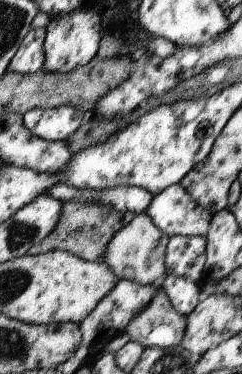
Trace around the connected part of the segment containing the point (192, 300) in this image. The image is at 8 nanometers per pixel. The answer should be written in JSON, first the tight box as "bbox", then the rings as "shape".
{"bbox":[160,271,202,317],"shape":[[[168,271],[160,281],[163,291],[169,296],[169,301],[173,309],[187,317],[189,313],[193,313],[193,309],[197,307],[202,296],[199,291],[199,285],[190,279],[171,275]]]}

